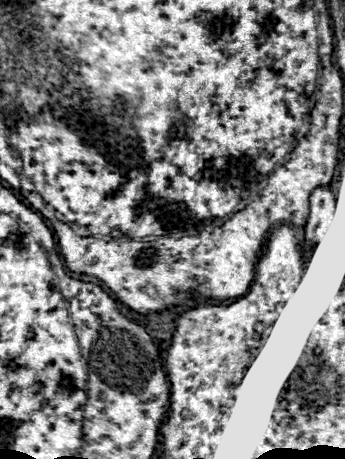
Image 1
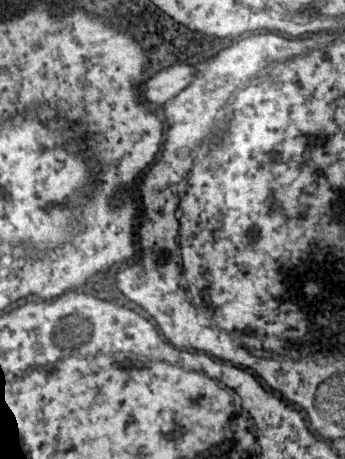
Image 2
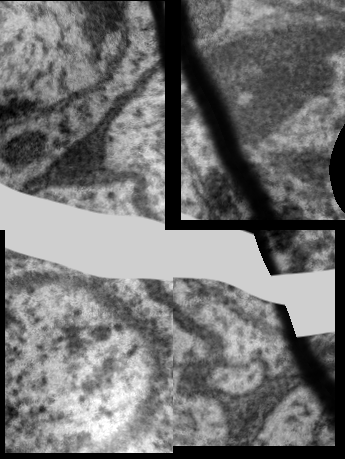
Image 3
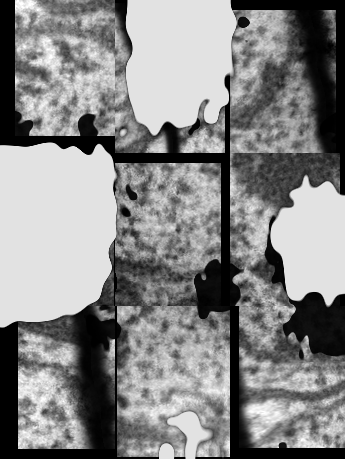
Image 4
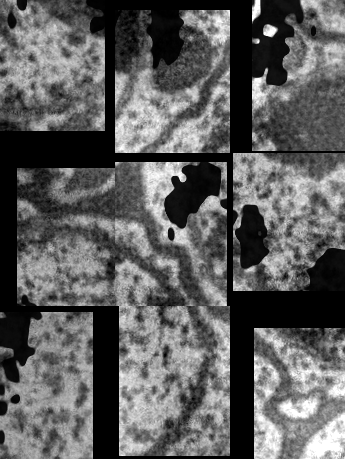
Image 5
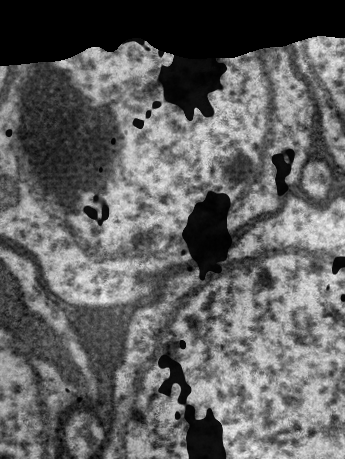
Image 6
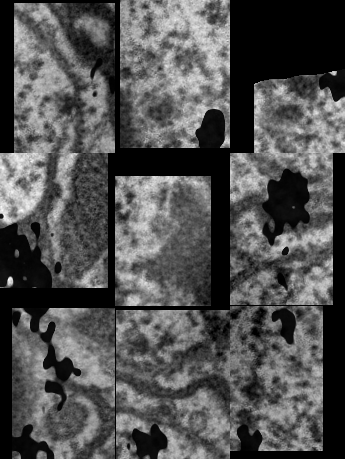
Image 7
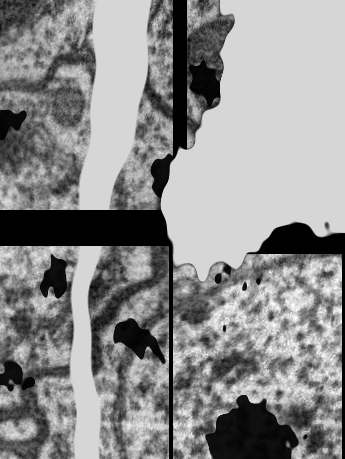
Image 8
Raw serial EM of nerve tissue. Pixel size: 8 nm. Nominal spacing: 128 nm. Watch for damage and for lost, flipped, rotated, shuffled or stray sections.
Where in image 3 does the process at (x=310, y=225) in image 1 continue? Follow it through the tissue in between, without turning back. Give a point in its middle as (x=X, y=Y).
(x=239, y=382)

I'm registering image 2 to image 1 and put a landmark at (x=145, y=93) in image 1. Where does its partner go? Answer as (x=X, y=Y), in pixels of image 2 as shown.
(x=316, y=223)

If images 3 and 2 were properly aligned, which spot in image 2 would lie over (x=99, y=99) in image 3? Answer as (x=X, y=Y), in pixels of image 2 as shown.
(x=168, y=356)

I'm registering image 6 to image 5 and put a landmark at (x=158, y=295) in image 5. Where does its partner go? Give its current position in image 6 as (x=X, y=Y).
(x=218, y=305)

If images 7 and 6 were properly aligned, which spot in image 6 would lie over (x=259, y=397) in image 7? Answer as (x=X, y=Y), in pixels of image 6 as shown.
(x=234, y=414)

